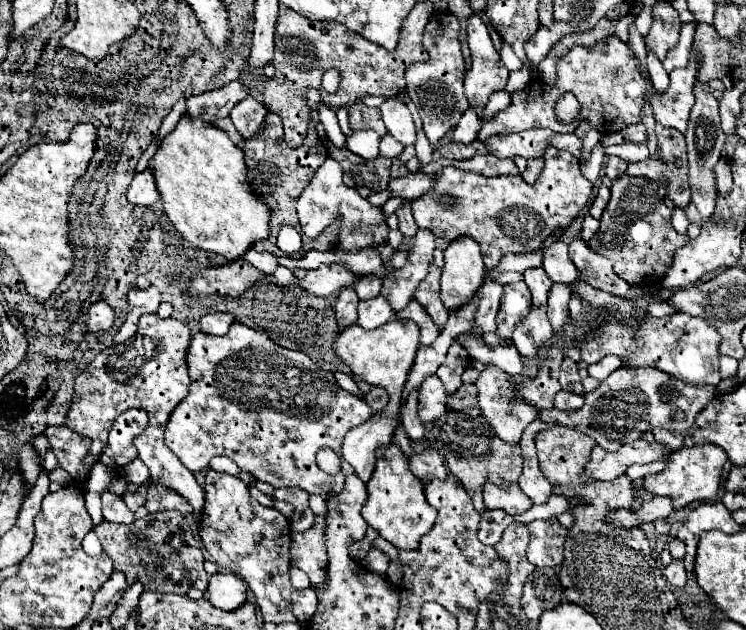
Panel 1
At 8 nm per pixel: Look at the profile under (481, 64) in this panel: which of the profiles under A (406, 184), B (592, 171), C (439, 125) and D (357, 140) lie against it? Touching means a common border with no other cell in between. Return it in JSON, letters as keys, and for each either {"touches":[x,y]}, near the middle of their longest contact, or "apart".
{"A":"apart","B":"apart","C":{"touches":[463,90]},"D":"apart"}

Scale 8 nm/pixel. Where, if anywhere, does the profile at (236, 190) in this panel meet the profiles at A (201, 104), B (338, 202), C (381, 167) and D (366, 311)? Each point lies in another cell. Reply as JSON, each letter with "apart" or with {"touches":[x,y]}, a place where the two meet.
{"A":{"touches":[199,119]},"B":"apart","C":"apart","D":"apart"}

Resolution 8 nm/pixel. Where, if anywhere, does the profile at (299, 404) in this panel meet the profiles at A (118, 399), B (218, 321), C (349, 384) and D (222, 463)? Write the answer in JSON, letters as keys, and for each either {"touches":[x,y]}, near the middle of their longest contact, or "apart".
{"A":{"touches":[175,407]},"B":{"touches":[217,335]},"C":{"touches":[345,389]},"D":{"touches":[226,457]}}

